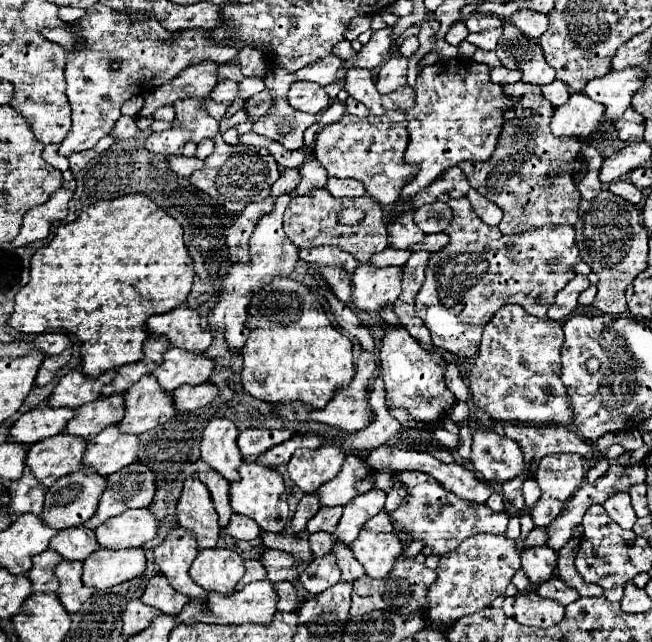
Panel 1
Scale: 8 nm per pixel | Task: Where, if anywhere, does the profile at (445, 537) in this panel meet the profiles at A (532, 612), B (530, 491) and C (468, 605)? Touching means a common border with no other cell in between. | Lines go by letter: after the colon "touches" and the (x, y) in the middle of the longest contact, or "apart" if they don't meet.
A: apart
B: apart
C: touches (469, 537)

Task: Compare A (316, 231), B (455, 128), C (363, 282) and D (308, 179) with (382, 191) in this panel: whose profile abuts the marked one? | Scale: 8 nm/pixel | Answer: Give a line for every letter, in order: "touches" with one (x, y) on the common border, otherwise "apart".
A: touches (376, 200)
B: touches (404, 154)
C: apart
D: touches (322, 165)

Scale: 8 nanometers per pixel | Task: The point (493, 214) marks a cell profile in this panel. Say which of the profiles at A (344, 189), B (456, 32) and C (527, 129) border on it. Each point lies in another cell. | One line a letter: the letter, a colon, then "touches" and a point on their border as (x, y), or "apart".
A: apart
B: apart
C: touches (491, 202)

